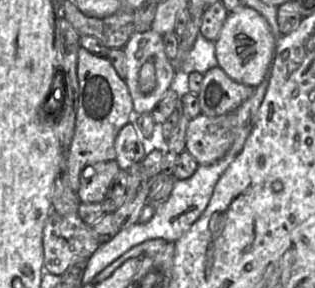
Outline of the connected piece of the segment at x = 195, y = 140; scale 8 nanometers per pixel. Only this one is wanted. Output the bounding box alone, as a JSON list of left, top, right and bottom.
[186,113,236,165]

